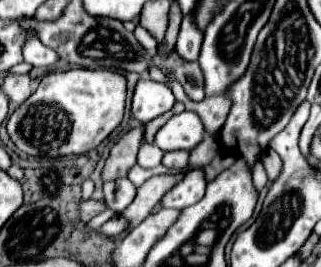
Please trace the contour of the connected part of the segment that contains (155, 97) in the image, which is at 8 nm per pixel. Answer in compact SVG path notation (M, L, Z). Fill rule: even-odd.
M141 78L133 90L131 114L141 124L147 124L153 118L157 118L159 114L171 110L173 104L175 104L175 96L173 96L171 88L167 88L161 82Z

